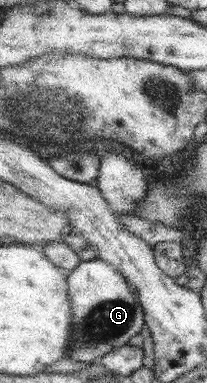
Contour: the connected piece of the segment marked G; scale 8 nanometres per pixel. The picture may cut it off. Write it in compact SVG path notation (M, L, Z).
M94 259L82 262L77 270L70 272L68 283L74 312L74 336L69 340L67 358L87 365L99 362L114 349L127 345L133 336L140 335L147 325L145 310L134 297L130 284L106 261Z

